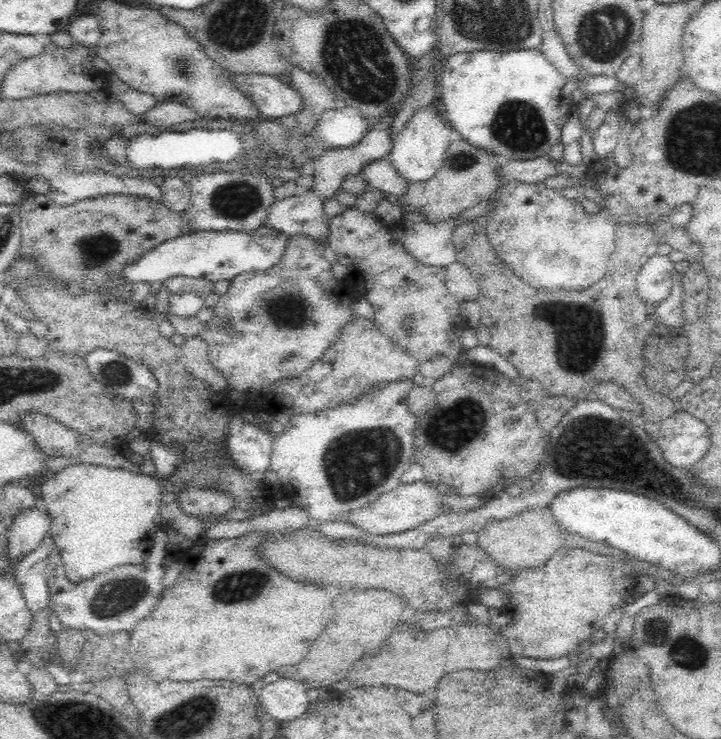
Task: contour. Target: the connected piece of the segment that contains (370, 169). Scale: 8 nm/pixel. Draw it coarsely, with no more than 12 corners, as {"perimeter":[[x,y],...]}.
{"perimeter":[[384,159],[370,161],[360,179],[399,198],[409,185]]}

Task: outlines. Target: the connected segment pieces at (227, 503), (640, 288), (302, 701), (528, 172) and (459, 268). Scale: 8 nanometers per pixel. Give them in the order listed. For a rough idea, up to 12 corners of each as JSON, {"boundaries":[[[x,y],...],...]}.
{"boundaries":[[[208,488],[180,491],[184,513],[198,517],[224,515],[234,497]],[[656,253],[640,268],[639,297],[657,307],[668,298],[674,264]],[[280,677],[257,692],[264,714],[280,723],[309,710],[302,681]],[[548,155],[513,160],[498,179],[535,183],[557,174],[560,161]],[[460,262],[445,268],[445,285],[460,303],[476,300],[480,285]]]}

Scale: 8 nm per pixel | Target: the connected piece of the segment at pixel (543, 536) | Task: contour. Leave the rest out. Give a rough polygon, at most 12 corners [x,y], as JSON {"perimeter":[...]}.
{"perimeter":[[548,507],[490,521],[476,543],[513,574],[569,536]]}

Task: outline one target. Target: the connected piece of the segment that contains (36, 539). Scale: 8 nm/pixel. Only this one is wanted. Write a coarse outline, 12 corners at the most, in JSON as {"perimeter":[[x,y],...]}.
{"perimeter":[[41,506],[14,517],[7,532],[11,562],[32,552],[50,534]]}

